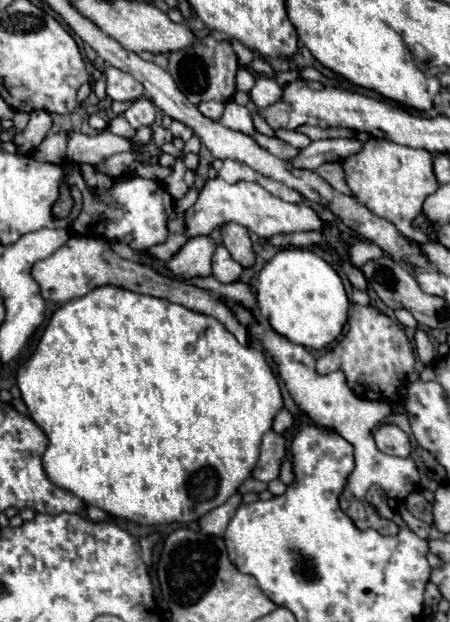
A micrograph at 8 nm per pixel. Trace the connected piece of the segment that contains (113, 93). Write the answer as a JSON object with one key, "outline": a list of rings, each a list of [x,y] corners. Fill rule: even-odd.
{"outline":[[[106,68],[106,94],[112,100],[120,102],[134,102],[144,94],[144,86],[140,86],[138,80],[134,80],[130,74],[118,70],[118,68]]]}

